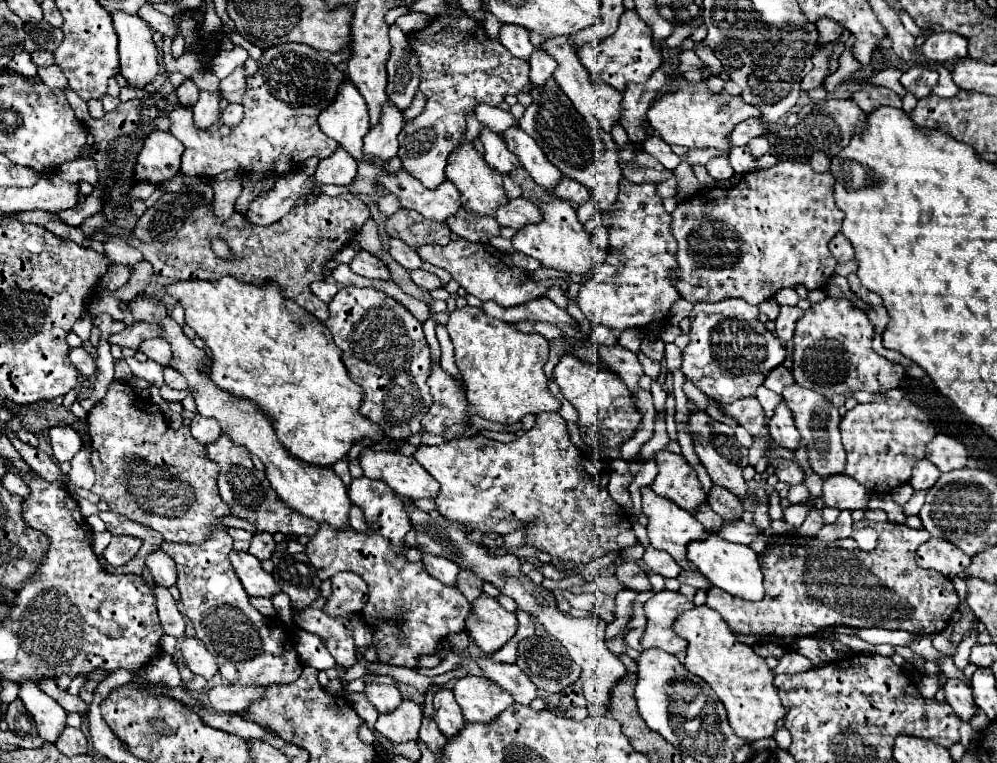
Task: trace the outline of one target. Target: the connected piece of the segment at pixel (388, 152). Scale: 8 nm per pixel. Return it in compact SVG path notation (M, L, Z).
M387 101L381 111L379 123L363 139L365 155L375 155L381 161L389 161L393 155L397 155L399 149L397 135L401 133L401 129L403 129L401 111L397 111L397 107L391 101Z

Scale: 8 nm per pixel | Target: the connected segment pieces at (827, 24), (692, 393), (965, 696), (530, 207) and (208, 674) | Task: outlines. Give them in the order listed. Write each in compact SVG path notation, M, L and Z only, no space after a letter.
M821 19L817 23L817 31L819 31L819 43L817 45L825 47L825 45L829 45L829 43L839 39L839 35L843 33L843 27L839 23L831 23L829 19Z
M686 380L683 385L683 390L687 398L693 401L697 408L706 409L710 398L695 387L691 381Z
M949 679L945 685L947 703L953 707L955 715L961 721L971 721L977 715L977 707L971 695L971 687L961 679Z
M525 197L511 199L507 205L497 209L497 223L503 227L521 229L525 225L535 225L541 219L543 219L543 213L541 213L539 205Z
M187 637L181 641L181 655L191 673L201 675L207 681L211 681L217 673L215 657L205 649L205 645L197 637Z

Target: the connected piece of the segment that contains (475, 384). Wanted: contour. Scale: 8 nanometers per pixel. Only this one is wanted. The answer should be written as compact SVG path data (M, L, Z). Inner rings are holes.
M465 305L455 309L447 323L455 347L455 363L467 385L469 411L501 425L519 423L527 413L557 411L561 403L549 393L543 365L547 363L549 343L541 335L513 331L511 323L491 321L479 307Z

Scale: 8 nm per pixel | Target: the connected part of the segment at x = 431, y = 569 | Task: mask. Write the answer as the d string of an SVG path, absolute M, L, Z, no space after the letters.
M423 553L423 563L427 567L427 573L435 579L439 579L443 585L449 585L449 587L457 587L457 575L459 575L459 569L455 563L449 563L447 559L437 559L433 555L425 555Z

